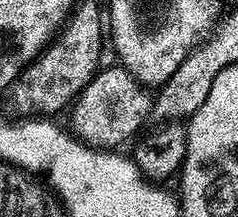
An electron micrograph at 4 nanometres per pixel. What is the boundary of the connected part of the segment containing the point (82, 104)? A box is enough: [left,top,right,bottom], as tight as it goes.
[69,66,153,150]

